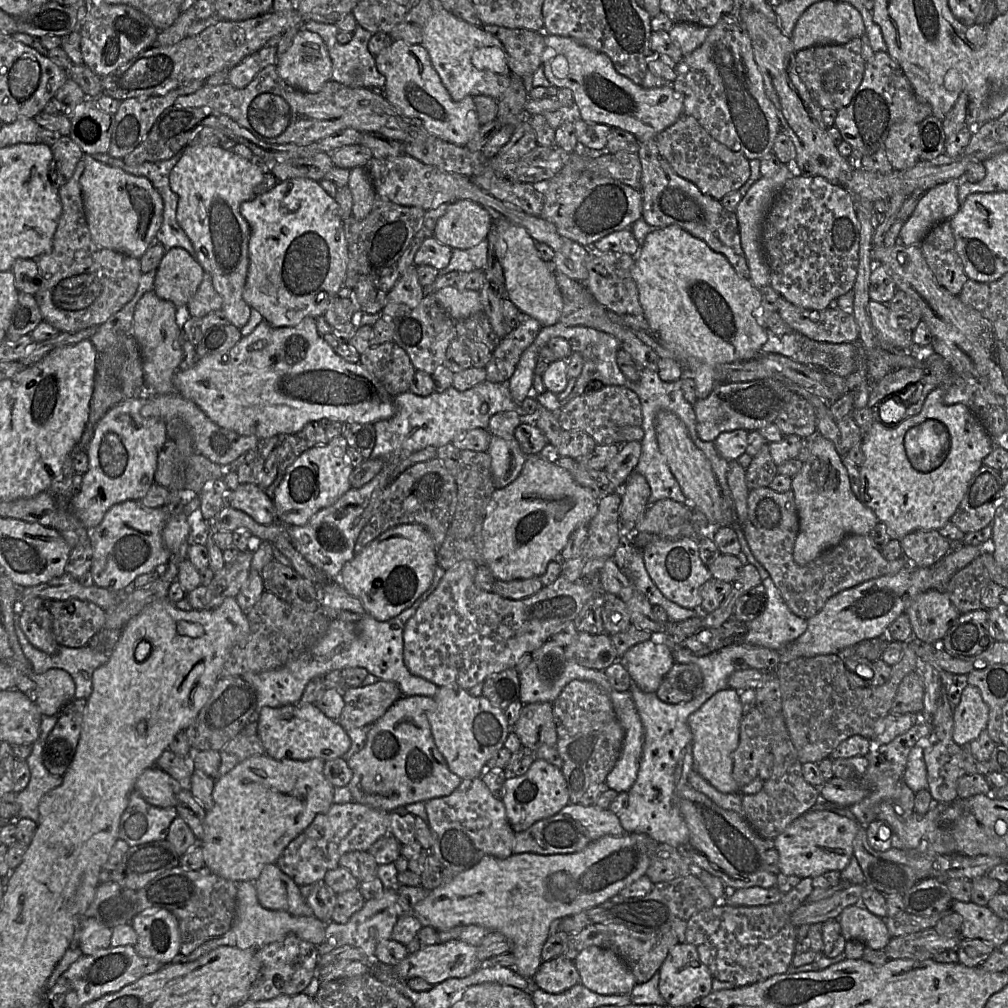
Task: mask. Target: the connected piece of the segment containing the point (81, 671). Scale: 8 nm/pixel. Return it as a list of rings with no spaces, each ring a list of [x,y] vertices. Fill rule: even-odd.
[[[20,612],[15,615],[14,628],[21,649],[32,664],[34,674],[40,675],[50,669],[63,669],[75,682],[74,699],[88,700],[93,690],[93,673],[98,667],[107,663],[110,654],[97,652],[88,645],[80,648],[59,645],[55,654],[46,654],[35,648],[22,631]]]

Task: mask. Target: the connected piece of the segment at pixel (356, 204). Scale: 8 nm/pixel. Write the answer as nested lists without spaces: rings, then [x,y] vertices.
[[[365,167],[350,170],[348,187],[352,194],[352,216],[357,220],[364,219],[372,210],[377,196]]]

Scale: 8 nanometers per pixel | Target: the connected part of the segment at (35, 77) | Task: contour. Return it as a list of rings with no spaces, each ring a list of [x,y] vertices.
[[[29,58],[18,59],[8,74],[10,92],[18,100],[28,99],[37,89],[39,80],[39,63]]]

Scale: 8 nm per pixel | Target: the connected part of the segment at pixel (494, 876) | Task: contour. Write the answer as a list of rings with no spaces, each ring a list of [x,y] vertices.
[[[626,833],[622,836],[603,836],[575,853],[513,853],[505,859],[486,855],[473,867],[455,873],[449,882],[429,891],[414,907],[412,914],[423,926],[431,926],[437,931],[474,924],[502,933],[511,944],[510,952],[516,959],[515,971],[531,980],[542,963],[542,948],[553,931],[553,921],[599,905],[645,875],[657,844],[646,834]]]

